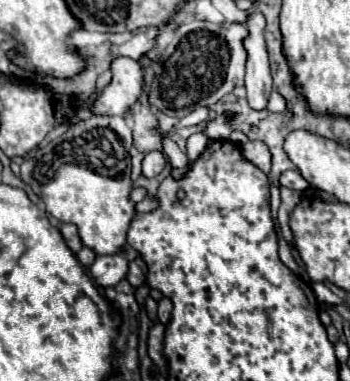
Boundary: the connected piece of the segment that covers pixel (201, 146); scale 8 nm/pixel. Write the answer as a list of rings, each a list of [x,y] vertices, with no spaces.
[[[196,133],[196,135],[192,135],[190,139],[188,139],[188,157],[192,159],[192,161],[196,161],[200,155],[202,155],[202,151],[206,149],[206,135],[204,133]]]

